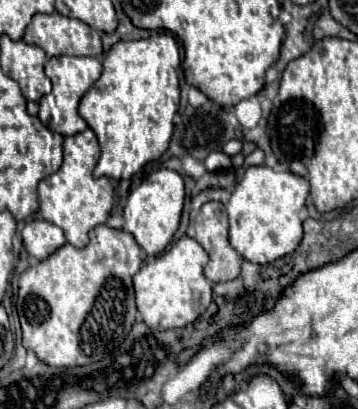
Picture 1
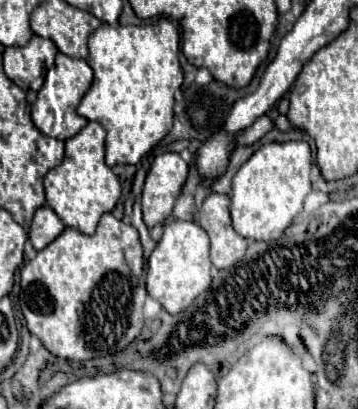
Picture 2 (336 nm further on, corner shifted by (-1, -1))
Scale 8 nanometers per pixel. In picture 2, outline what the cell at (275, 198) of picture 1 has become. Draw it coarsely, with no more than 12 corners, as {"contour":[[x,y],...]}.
{"contour":[[303,140],[259,146],[233,178],[235,232],[277,240],[311,192]]}

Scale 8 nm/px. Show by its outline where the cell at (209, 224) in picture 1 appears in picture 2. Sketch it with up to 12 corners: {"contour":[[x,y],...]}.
{"contour":[[209,194],[199,224],[211,238],[215,268],[245,256],[247,240],[231,226],[229,196]]}

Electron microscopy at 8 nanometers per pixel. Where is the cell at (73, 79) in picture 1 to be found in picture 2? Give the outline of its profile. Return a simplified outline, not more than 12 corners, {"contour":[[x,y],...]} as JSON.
{"contour":[[57,54],[37,92],[33,124],[67,140],[87,124],[77,104],[93,82],[87,60]]}

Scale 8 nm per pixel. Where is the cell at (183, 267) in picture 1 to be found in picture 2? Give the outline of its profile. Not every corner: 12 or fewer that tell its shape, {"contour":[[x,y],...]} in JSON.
{"contour":[[171,220],[147,292],[177,314],[211,284],[209,236]]}

